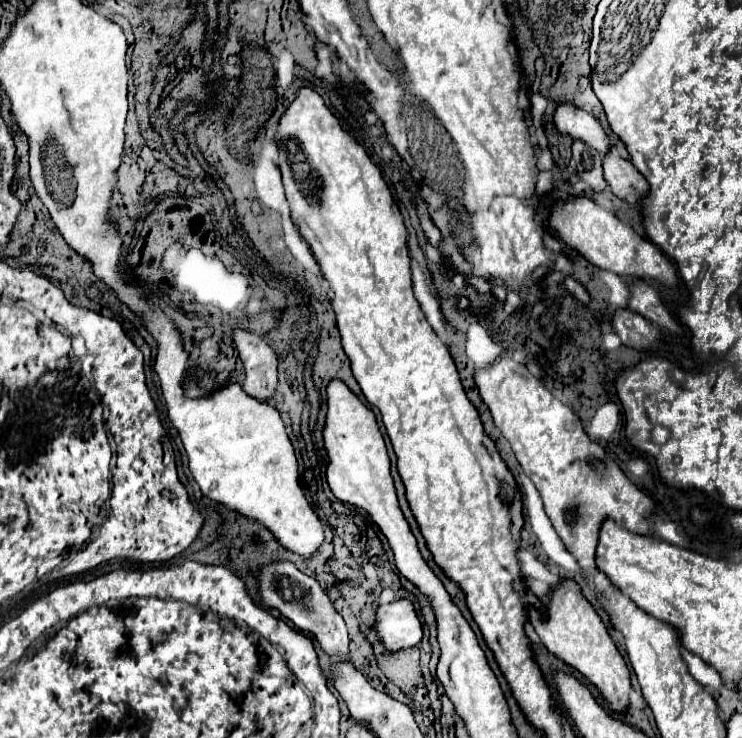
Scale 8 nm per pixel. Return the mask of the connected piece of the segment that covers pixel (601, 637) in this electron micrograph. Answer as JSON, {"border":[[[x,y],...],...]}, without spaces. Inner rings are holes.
{"border":[[[565,581],[561,587],[555,587],[551,601],[545,601],[549,609],[549,619],[543,619],[537,609],[529,609],[531,625],[539,635],[541,643],[565,665],[579,671],[589,683],[593,683],[607,707],[613,713],[627,713],[629,709],[629,691],[631,691],[631,673],[617,651],[607,627],[603,625],[601,617],[595,613],[591,603],[581,595],[575,581]]]}

